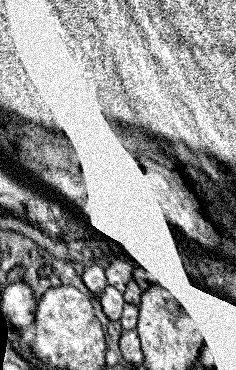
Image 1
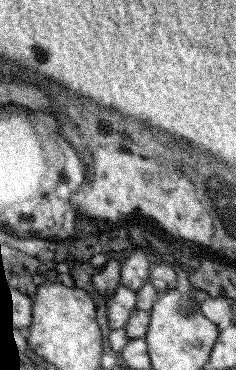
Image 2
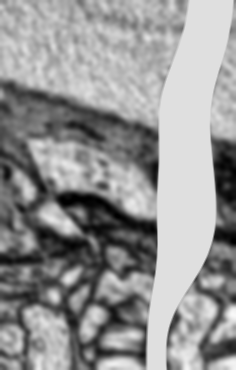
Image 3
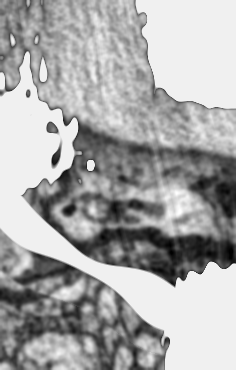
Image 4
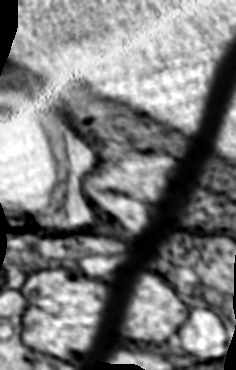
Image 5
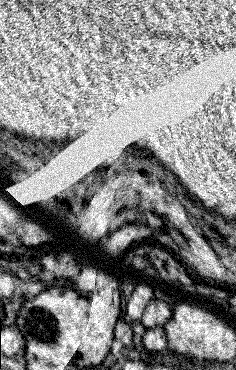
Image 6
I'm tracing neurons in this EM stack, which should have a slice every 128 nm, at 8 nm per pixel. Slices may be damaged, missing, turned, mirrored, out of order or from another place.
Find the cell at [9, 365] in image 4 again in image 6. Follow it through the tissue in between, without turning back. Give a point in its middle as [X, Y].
[7, 341]

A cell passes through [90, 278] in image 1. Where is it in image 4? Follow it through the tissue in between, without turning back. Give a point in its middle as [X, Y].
[110, 336]

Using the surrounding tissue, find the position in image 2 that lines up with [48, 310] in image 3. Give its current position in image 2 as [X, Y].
[67, 291]

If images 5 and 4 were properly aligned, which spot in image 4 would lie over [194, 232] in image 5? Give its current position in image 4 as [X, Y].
[234, 252]

